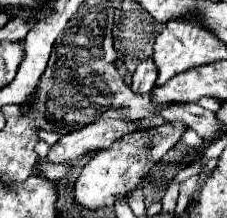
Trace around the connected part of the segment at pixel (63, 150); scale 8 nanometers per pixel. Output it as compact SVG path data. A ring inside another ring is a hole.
M104 121L100 125L90 123L78 131L62 135L58 143L52 145L48 159L52 163L68 163L88 151L100 151L104 147L110 147L116 139L134 129L140 129L140 125L132 121Z

